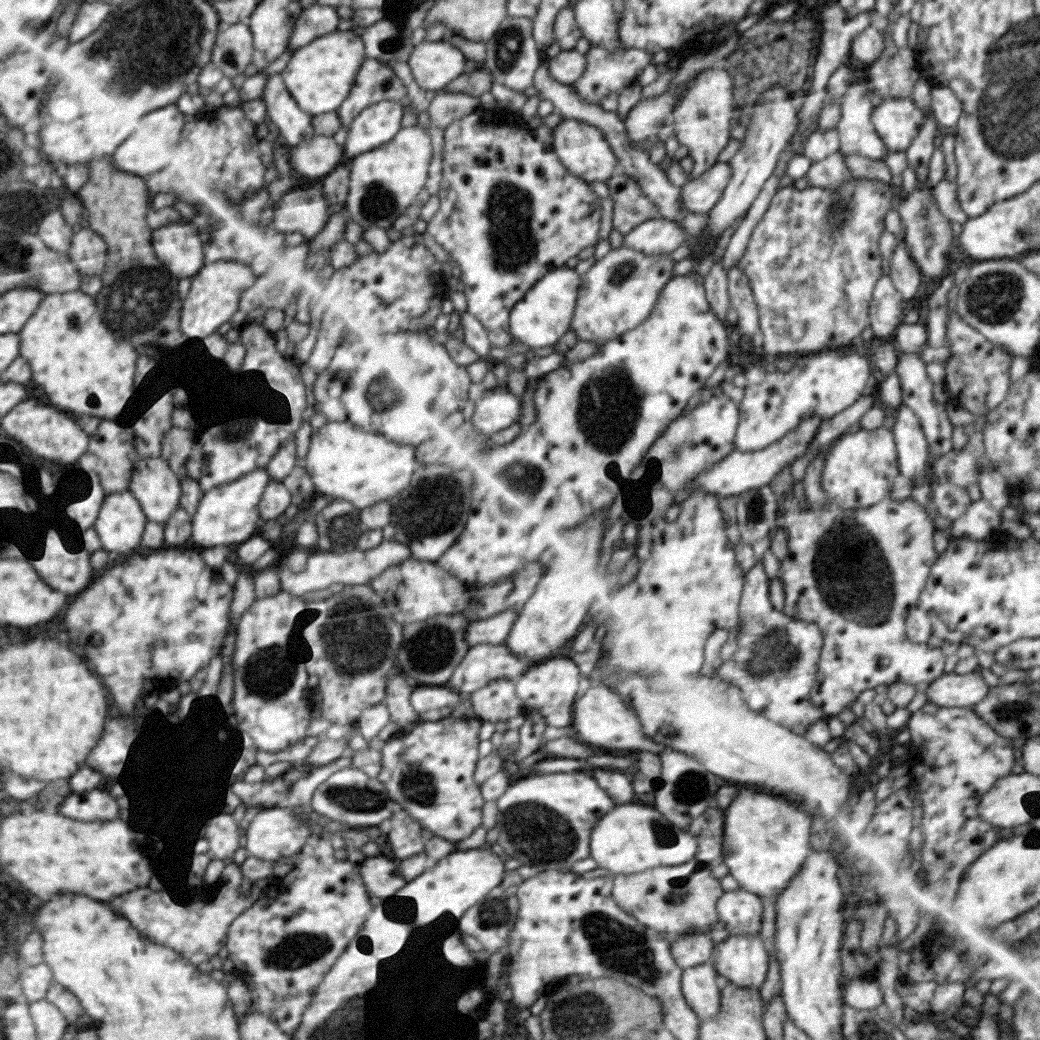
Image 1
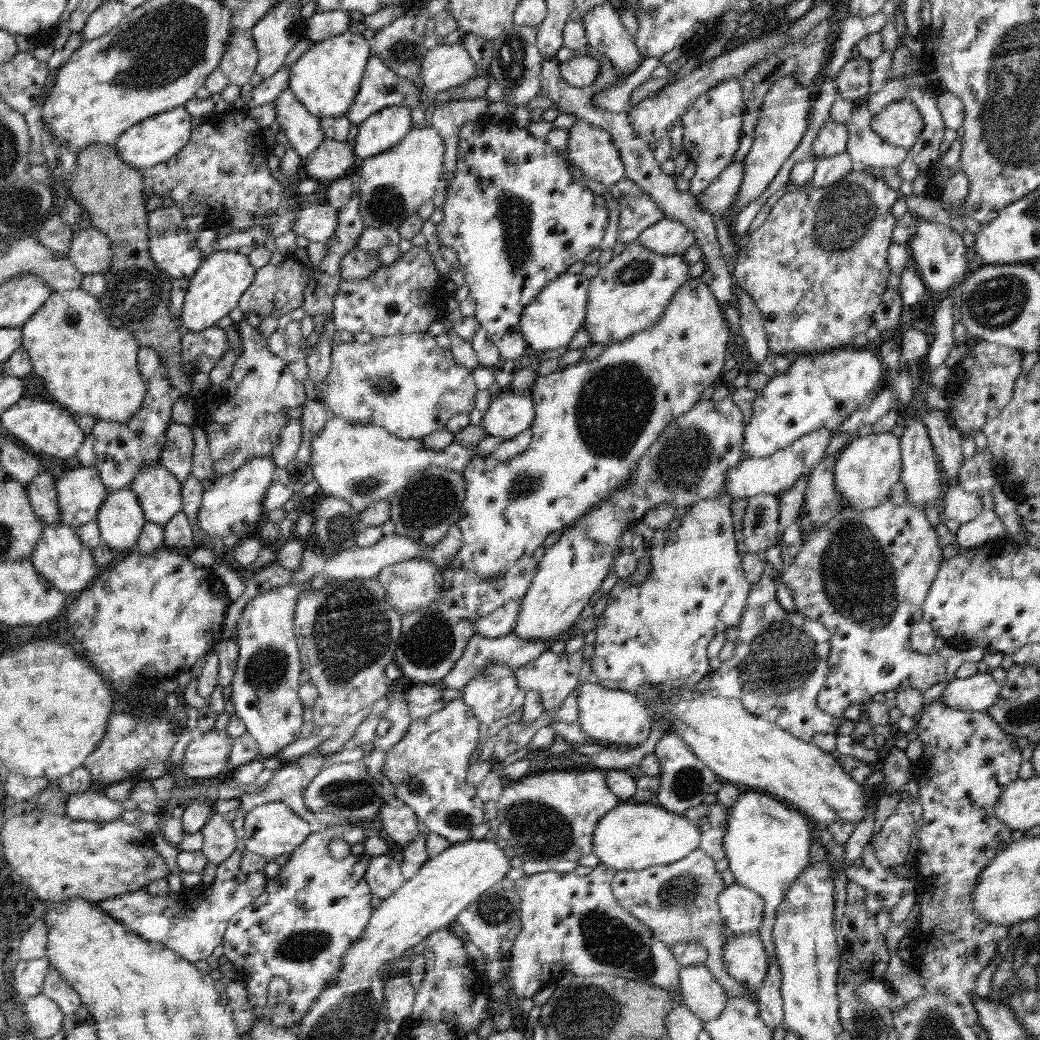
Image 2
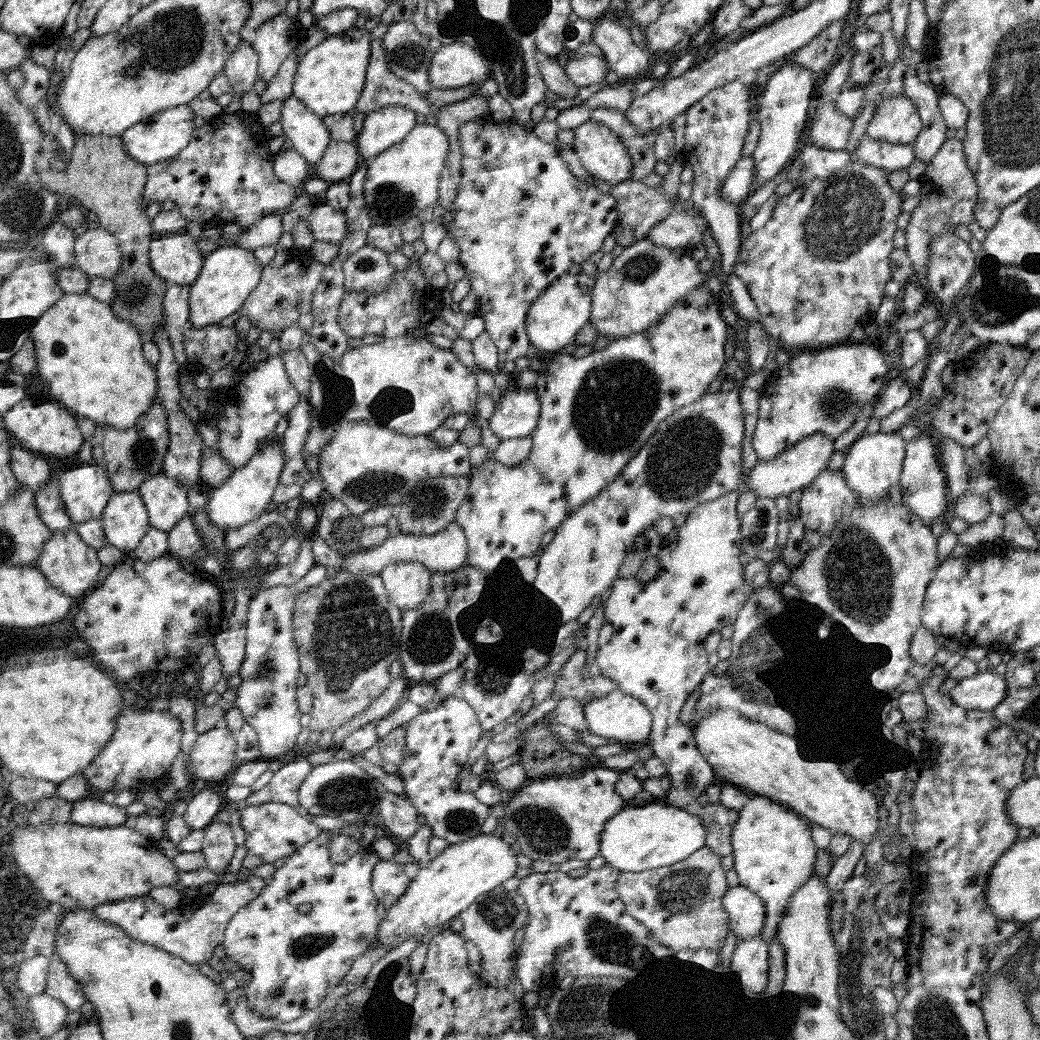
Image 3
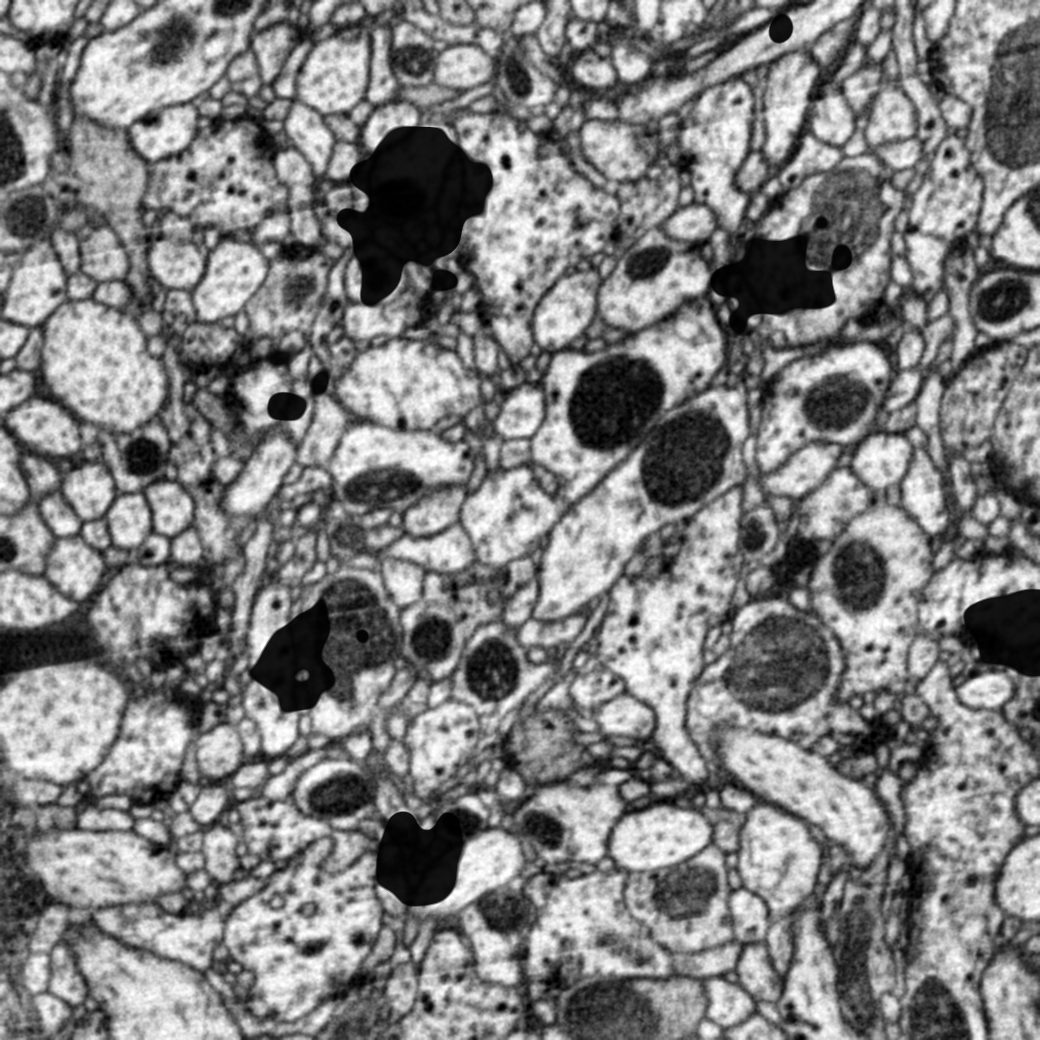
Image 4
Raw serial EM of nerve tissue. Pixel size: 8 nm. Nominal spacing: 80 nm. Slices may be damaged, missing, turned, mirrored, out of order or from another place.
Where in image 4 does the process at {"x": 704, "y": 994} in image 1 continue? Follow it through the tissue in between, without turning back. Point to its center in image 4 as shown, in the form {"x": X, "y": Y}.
{"x": 728, "y": 1004}

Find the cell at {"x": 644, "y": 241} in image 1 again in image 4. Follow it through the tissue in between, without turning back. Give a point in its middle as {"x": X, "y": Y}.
{"x": 696, "y": 222}

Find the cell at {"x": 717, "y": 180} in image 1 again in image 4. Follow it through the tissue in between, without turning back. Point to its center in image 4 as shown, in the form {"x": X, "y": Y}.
{"x": 754, "y": 175}

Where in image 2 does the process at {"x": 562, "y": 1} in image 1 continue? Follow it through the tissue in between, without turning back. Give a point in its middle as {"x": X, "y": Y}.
{"x": 549, "y": 34}

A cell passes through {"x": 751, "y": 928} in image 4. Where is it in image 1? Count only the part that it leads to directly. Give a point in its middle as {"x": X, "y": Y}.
{"x": 740, "y": 911}

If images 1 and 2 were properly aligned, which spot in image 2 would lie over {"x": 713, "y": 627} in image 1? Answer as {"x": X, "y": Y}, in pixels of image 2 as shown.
{"x": 717, "y": 631}

